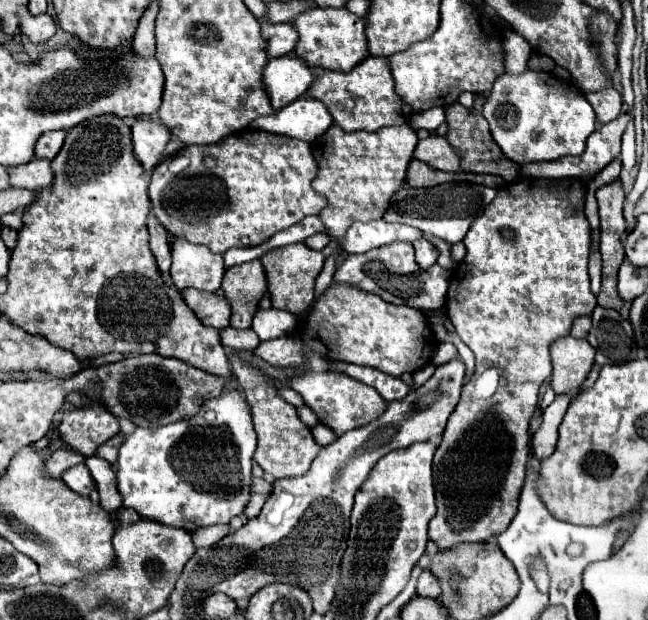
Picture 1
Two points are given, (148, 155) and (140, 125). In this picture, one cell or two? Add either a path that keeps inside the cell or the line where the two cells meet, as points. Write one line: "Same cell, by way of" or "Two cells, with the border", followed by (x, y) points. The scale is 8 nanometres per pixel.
Same cell, by way of (140, 140)

